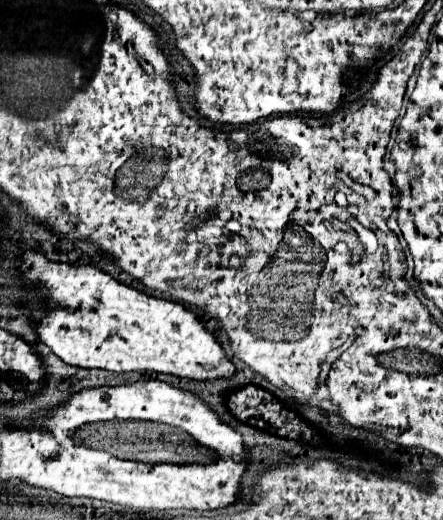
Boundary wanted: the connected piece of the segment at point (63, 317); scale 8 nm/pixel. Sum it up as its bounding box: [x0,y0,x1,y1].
[18,250,236,382]

